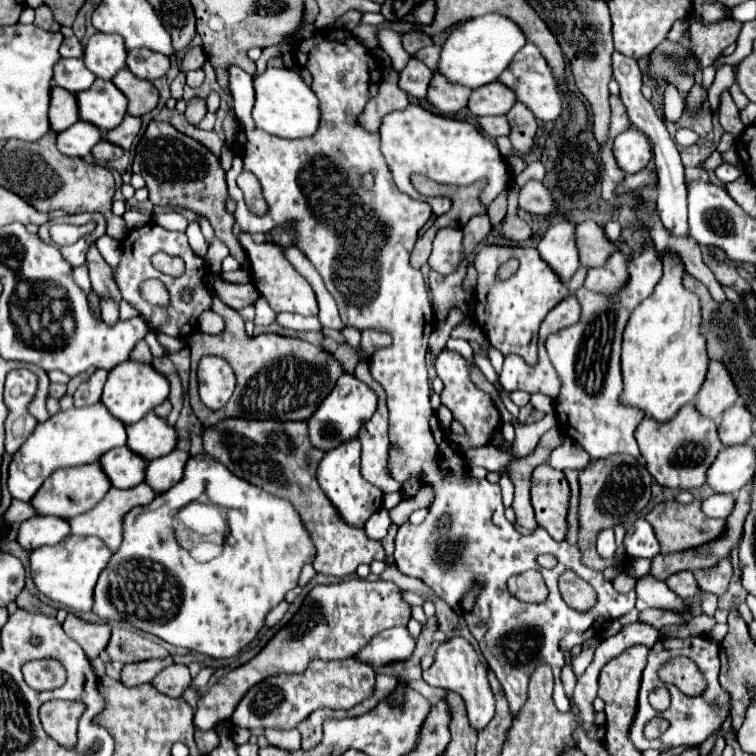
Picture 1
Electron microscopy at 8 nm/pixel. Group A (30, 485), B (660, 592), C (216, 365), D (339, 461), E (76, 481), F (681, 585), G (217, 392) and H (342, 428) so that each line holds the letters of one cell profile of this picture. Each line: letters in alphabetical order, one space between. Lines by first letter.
A
B
C G
D
E
F
H

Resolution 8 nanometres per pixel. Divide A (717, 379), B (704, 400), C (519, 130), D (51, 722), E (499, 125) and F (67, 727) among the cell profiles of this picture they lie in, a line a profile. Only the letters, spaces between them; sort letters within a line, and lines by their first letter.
A B
C
D F
E

